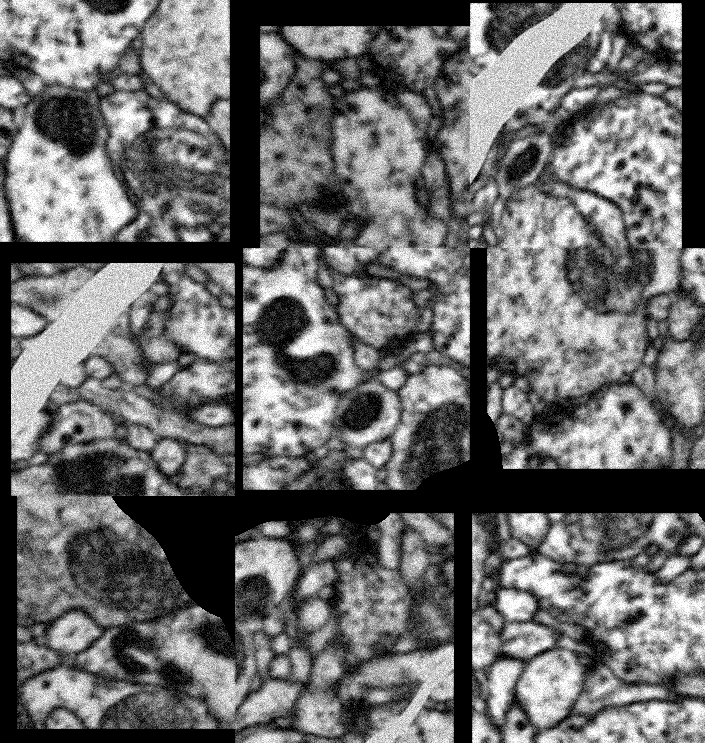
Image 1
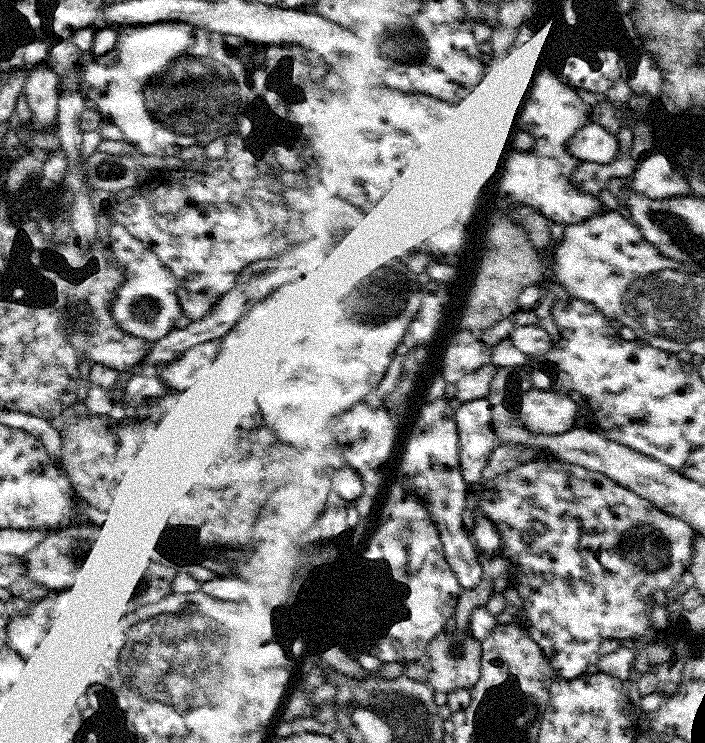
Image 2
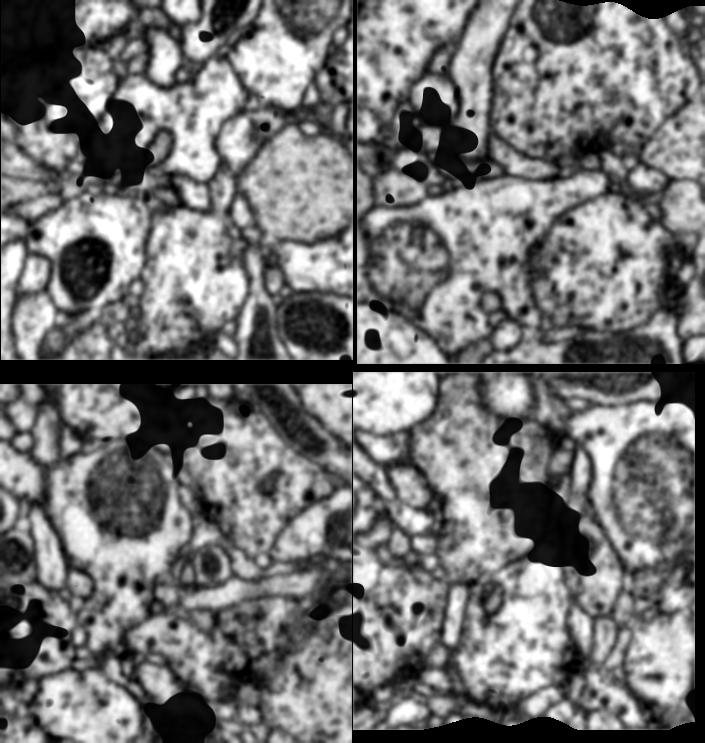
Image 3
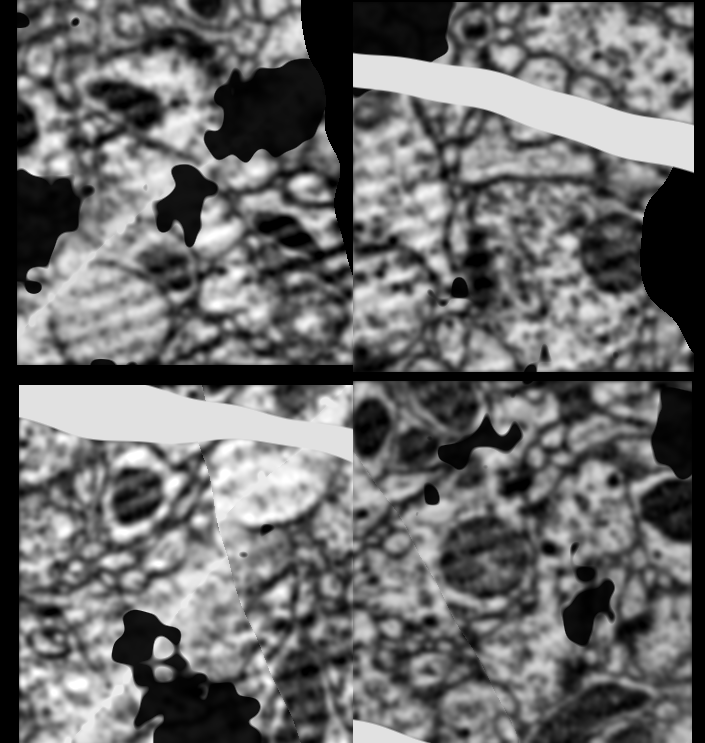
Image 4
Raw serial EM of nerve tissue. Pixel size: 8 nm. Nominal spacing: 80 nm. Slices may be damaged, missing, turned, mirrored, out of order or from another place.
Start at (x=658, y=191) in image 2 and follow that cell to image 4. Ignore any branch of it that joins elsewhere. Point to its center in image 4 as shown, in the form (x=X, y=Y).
(x=306, y=187)

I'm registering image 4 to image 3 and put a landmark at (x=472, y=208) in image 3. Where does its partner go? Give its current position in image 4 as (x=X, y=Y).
(x=420, y=162)

